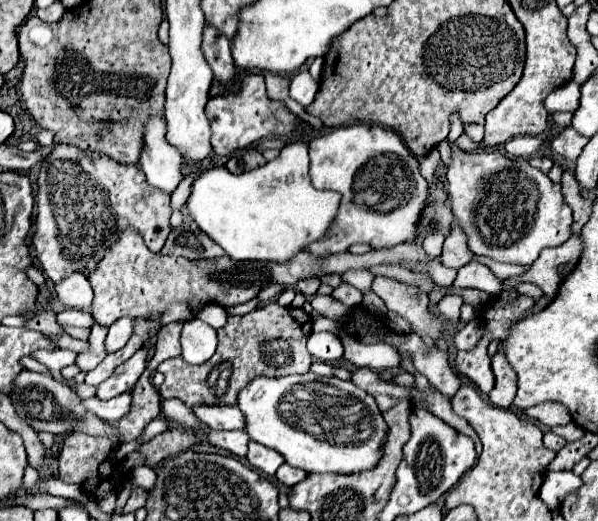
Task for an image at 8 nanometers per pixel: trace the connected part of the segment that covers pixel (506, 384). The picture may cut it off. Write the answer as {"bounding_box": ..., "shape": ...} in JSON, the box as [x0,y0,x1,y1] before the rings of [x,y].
{"bounding_box":[489,351,517,409],"shape":[[[499,351],[493,355],[491,359],[491,367],[495,373],[495,387],[489,393],[489,401],[495,407],[503,407],[507,409],[513,399],[515,399],[515,391],[517,391],[517,381],[515,381],[515,371],[509,367],[505,353]]]}

